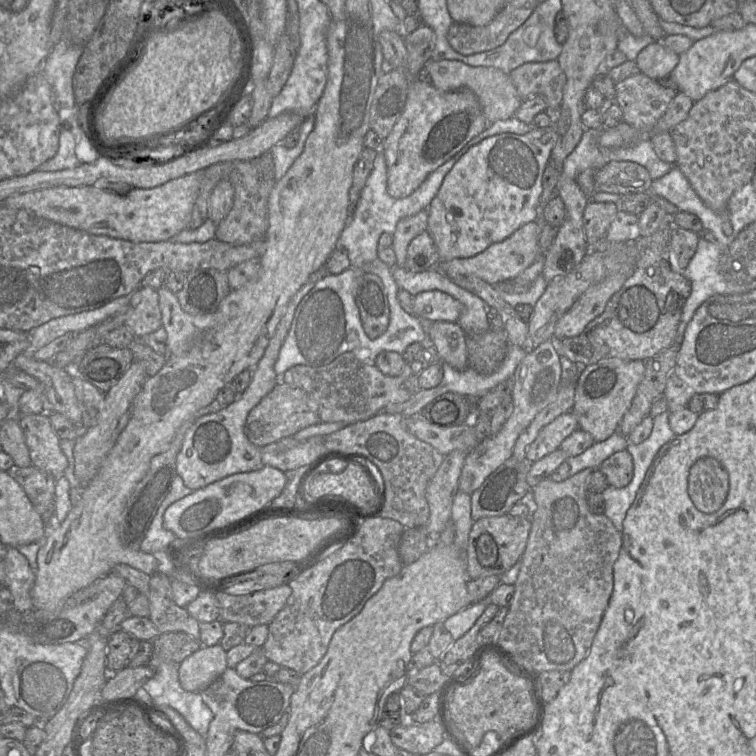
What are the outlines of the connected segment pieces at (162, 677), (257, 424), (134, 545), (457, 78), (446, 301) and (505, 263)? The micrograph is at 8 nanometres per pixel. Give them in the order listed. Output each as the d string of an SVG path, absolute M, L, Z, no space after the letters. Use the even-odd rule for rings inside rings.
M153 647L148 666L154 668L155 674L143 685L142 694L157 706L169 706L176 710L195 731L205 737L213 718L212 711L199 692L188 692L181 687L178 665L158 658Z
M278 377L273 390L249 412L244 431L252 444L263 447L320 422L316 402L303 389L287 385Z
M214 400L209 405L199 409L177 430L168 450L155 455L151 459L148 471L142 478L142 480L134 488L119 519L118 536L124 547L131 550L139 550L140 545L157 512L158 507L171 490L173 479L177 475L176 458L181 449L183 439L187 431L200 417L218 412L226 406L227 405L222 405Z
M429 60L426 63L426 67L432 77L432 85L435 88L442 91L471 90L477 97L489 124L513 117L522 103L522 99L518 95L510 75L500 69L473 67L457 60Z
M438 290L419 293L413 300L414 315L430 322L457 322L462 309L457 299Z
M539 219L531 221L518 228L503 241L491 244L475 256L440 262L437 268L451 280L456 277L475 276L491 285L502 284L518 276L541 255L538 244L540 231L541 222Z

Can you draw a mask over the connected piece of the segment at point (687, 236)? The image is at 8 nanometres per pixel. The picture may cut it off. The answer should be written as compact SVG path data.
M674 226L671 230L670 265L677 273L684 273L692 259L699 241L699 234Z

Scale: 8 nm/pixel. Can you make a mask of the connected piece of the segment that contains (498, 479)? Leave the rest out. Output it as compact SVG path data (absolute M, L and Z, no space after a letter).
M511 457L486 478L483 484L471 494L471 517L474 522L485 517L507 514L514 504L532 490L526 479L530 464L532 463L527 460L521 461Z

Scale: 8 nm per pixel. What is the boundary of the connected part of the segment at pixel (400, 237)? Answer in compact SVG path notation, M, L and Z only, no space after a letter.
M422 210L416 215L399 220L391 247L396 254L396 266L404 267L410 242L428 229L428 211Z

